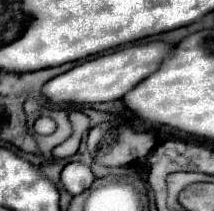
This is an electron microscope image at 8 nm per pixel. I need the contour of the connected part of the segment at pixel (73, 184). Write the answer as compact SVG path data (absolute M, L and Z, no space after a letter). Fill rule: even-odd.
M73 161L73 163L65 165L65 169L61 173L61 181L71 195L79 195L81 191L85 191L93 185L95 175L93 175L91 167L87 167L85 163Z

